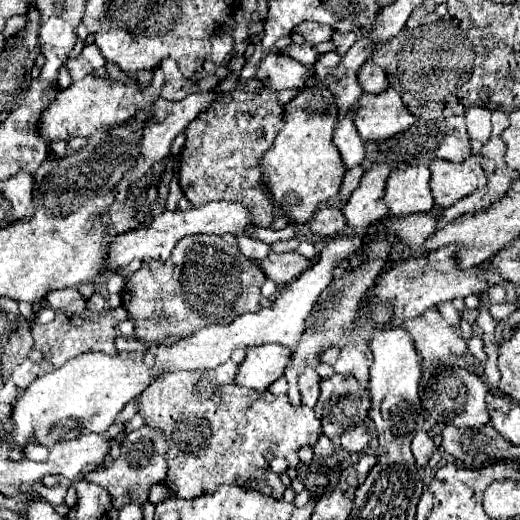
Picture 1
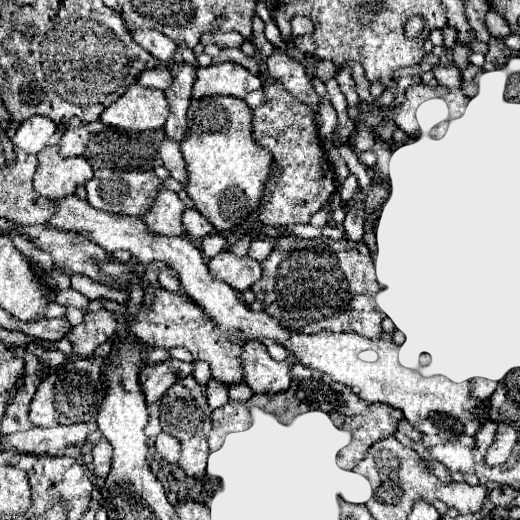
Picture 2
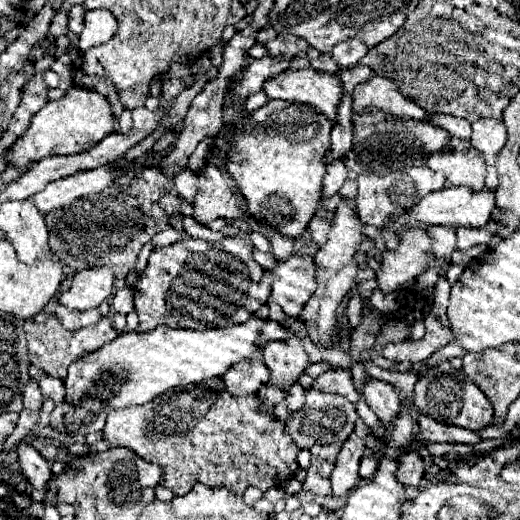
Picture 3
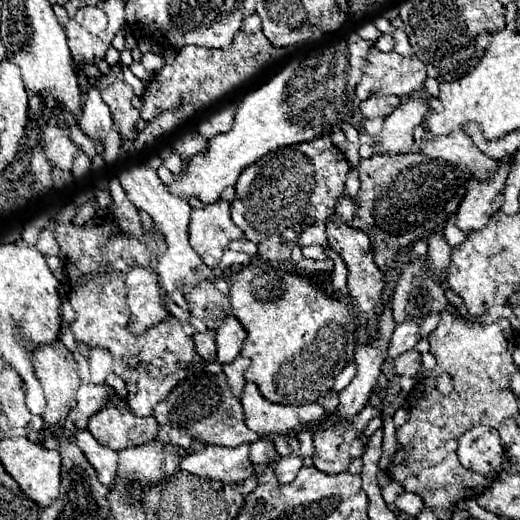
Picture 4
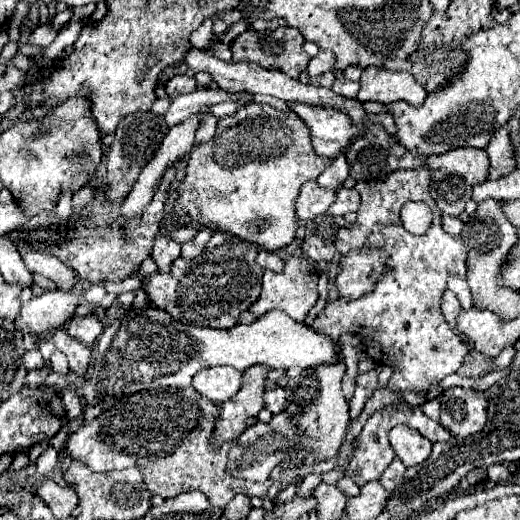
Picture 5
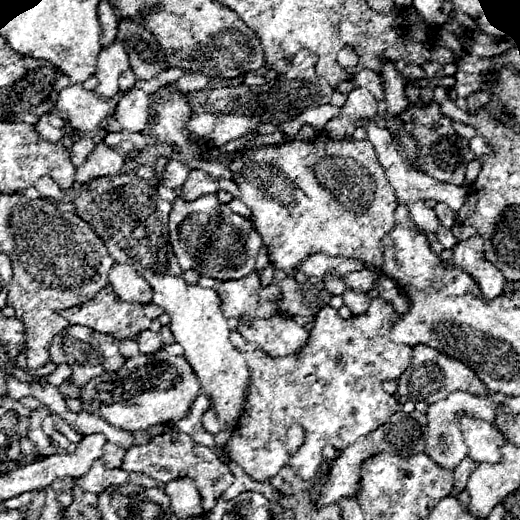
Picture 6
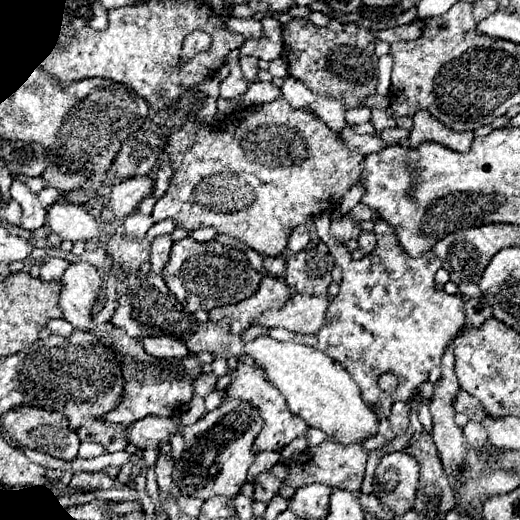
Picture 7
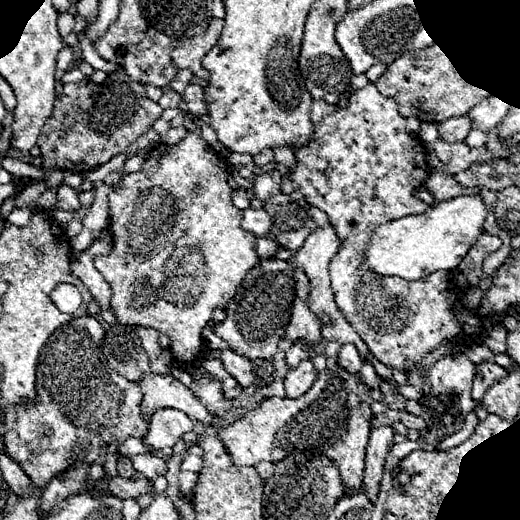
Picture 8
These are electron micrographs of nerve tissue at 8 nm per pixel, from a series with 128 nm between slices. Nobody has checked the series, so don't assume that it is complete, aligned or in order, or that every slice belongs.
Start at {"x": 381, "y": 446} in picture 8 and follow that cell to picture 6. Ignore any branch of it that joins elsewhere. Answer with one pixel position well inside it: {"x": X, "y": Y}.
{"x": 89, "y": 355}

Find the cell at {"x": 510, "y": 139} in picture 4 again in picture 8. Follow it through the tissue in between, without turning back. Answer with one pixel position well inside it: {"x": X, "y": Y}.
{"x": 151, "y": 466}

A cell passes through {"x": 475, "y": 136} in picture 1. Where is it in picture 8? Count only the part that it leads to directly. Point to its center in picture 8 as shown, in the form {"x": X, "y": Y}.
{"x": 393, "y": 25}

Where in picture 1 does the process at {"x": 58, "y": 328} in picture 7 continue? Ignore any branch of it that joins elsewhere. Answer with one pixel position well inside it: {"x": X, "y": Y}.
{"x": 29, "y": 371}

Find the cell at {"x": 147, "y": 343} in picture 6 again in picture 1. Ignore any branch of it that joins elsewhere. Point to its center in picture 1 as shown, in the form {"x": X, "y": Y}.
{"x": 309, "y": 383}

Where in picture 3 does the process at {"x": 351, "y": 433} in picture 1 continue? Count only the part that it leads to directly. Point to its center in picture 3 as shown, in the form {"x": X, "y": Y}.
{"x": 344, "y": 478}

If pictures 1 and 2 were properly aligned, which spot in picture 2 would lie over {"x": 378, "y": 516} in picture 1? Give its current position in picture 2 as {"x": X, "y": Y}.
{"x": 141, "y": 516}

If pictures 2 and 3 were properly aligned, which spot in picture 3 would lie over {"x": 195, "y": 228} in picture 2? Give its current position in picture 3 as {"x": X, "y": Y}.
{"x": 324, "y": 228}

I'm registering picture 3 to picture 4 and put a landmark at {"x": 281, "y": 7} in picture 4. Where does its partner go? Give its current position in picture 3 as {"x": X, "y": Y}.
{"x": 125, "y": 497}

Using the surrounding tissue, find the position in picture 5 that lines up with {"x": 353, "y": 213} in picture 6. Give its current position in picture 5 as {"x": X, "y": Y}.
{"x": 272, "y": 157}

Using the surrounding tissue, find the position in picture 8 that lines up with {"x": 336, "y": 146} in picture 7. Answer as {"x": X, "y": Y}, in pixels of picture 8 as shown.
{"x": 179, "y": 150}

